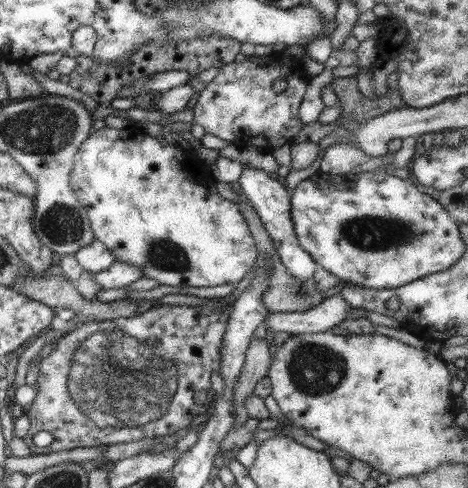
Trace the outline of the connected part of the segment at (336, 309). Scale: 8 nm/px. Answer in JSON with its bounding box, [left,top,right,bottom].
[263,294,349,335]

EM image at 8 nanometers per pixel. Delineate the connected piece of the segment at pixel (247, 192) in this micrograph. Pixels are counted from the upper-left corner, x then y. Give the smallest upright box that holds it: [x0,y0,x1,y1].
[237,164,318,281]

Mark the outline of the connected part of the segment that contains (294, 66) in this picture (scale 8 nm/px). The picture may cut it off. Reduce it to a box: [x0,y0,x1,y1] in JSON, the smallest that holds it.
[192,49,309,152]

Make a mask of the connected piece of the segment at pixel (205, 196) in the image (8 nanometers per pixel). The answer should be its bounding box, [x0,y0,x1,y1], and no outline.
[69,119,258,288]

